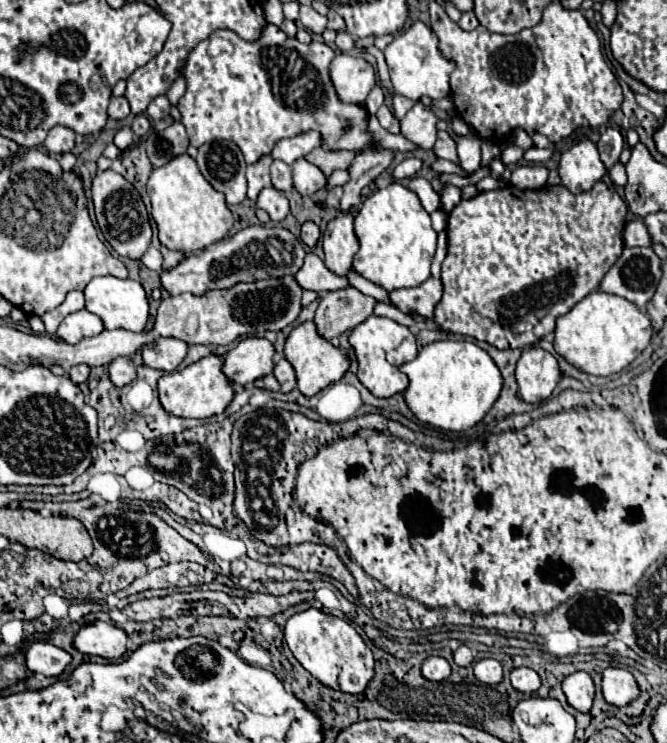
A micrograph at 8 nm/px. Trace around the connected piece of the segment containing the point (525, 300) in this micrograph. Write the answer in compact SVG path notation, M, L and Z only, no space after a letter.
M602 180L594 184L592 190L582 192L578 196L570 194L568 188L564 188L562 184L558 186L544 186L538 190L520 190L512 184L504 186L504 188L496 188L490 192L480 192L476 198L472 200L462 200L448 218L448 238L450 238L450 246L448 246L448 254L446 260L442 264L442 276L440 280L444 282L444 298L440 300L440 306L436 306L436 322L440 324L440 328L454 332L454 334L462 334L462 336L472 336L476 340L484 340L500 350L506 348L530 348L536 342L540 342L546 334L552 334L556 330L556 320L564 314L568 314L580 300L584 300L590 292L594 292L602 278L606 276L606 272L614 266L614 262L620 258L622 250L624 250L624 240L622 240L622 230L626 224L626 212L628 206L626 202L618 196L616 190L612 190L610 186L606 186Z

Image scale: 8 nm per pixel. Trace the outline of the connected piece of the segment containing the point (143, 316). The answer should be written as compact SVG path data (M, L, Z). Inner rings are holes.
M98 276L86 286L84 296L86 296L86 310L100 316L108 330L124 328L130 332L142 332L146 328L150 304L140 282L130 280L130 278L120 280L114 276Z

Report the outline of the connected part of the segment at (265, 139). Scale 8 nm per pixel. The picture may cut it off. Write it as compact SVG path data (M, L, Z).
M266 24L260 38L254 42L242 40L234 32L222 32L234 50L232 54L222 52L212 56L208 52L208 40L200 42L186 58L184 78L186 78L186 94L178 102L178 110L182 114L182 124L190 136L192 146L202 146L212 140L234 140L242 150L246 162L256 162L260 156L270 154L276 140L292 138L302 132L316 130L322 136L322 148L330 152L338 150L362 150L372 134L368 132L368 112L360 104L344 104L330 80L330 62L334 60L334 50L324 42L300 44L296 38L286 36L278 26Z

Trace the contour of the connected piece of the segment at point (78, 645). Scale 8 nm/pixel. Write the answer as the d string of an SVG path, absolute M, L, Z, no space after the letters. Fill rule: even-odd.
M100 620L98 624L82 626L72 642L72 646L82 654L102 656L108 660L120 658L126 652L126 644L128 644L128 638L124 630Z

